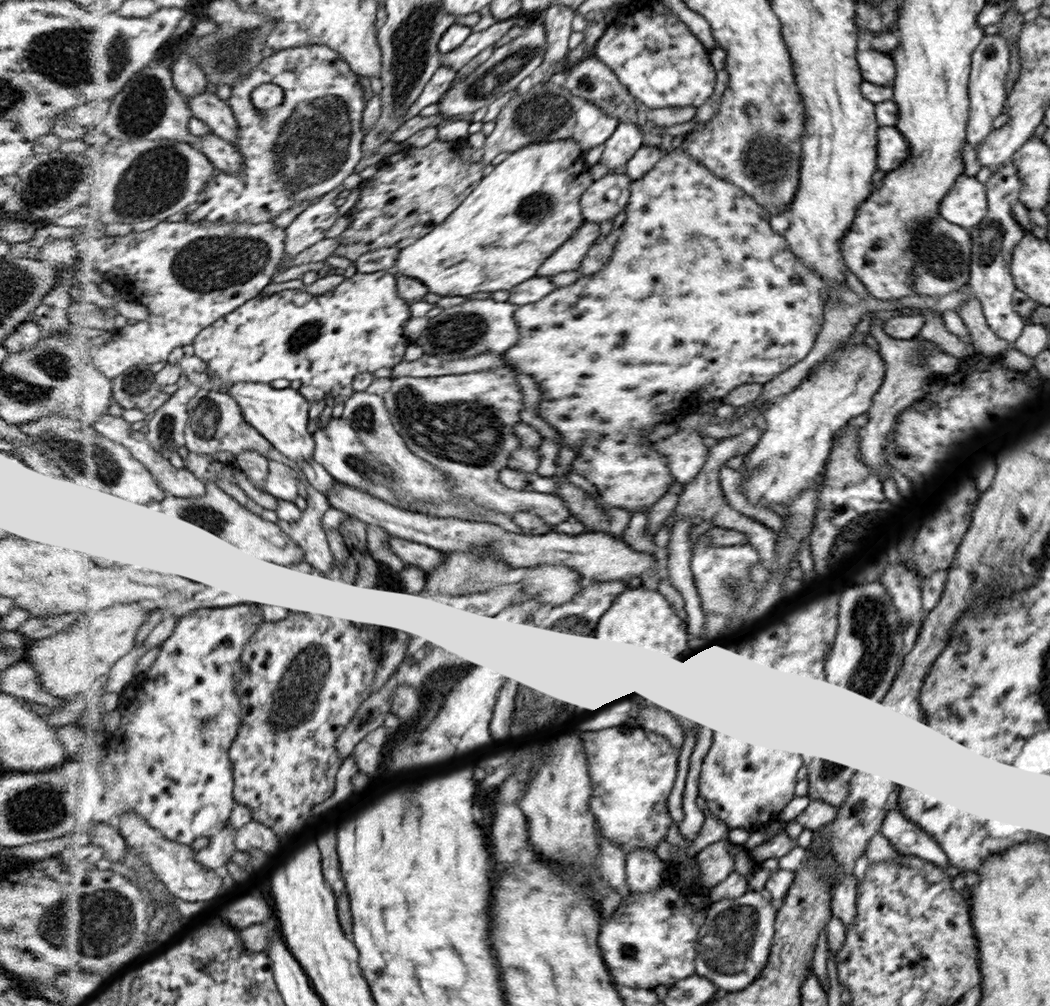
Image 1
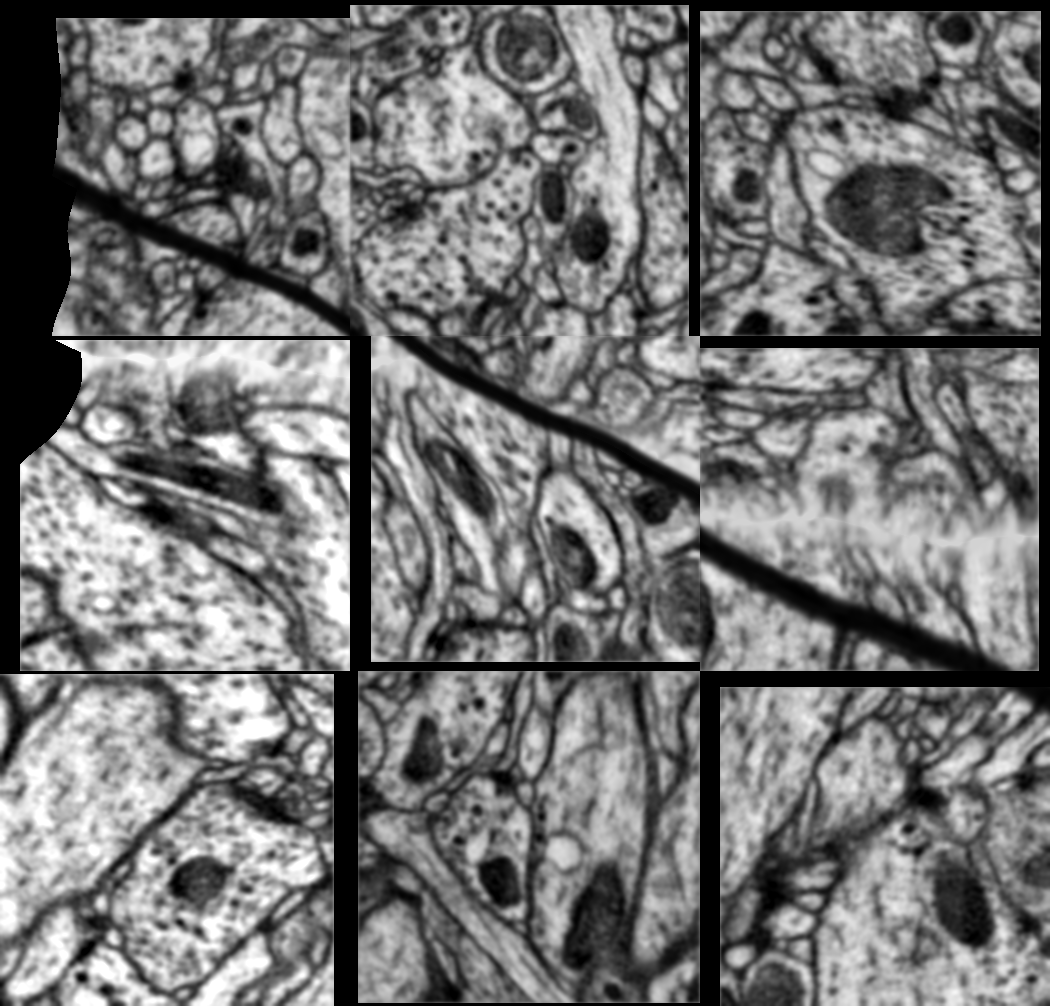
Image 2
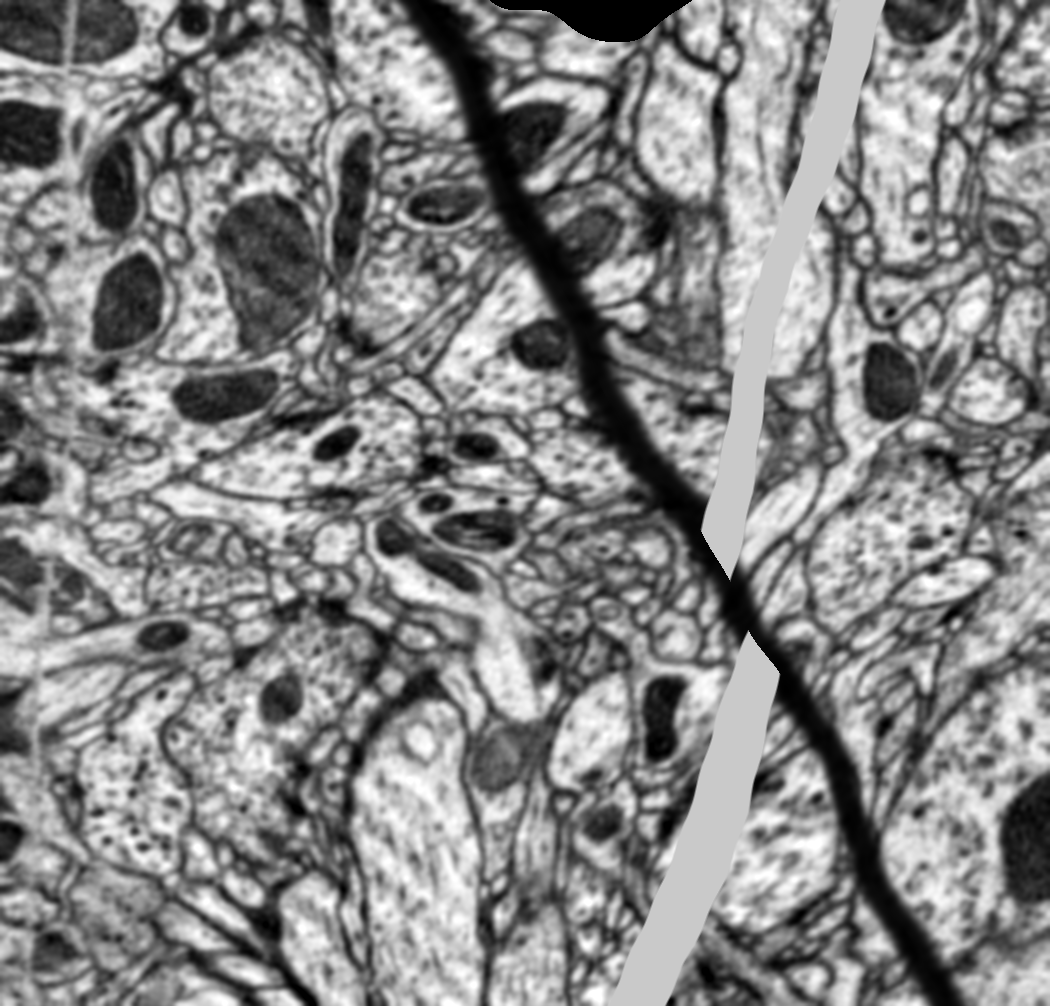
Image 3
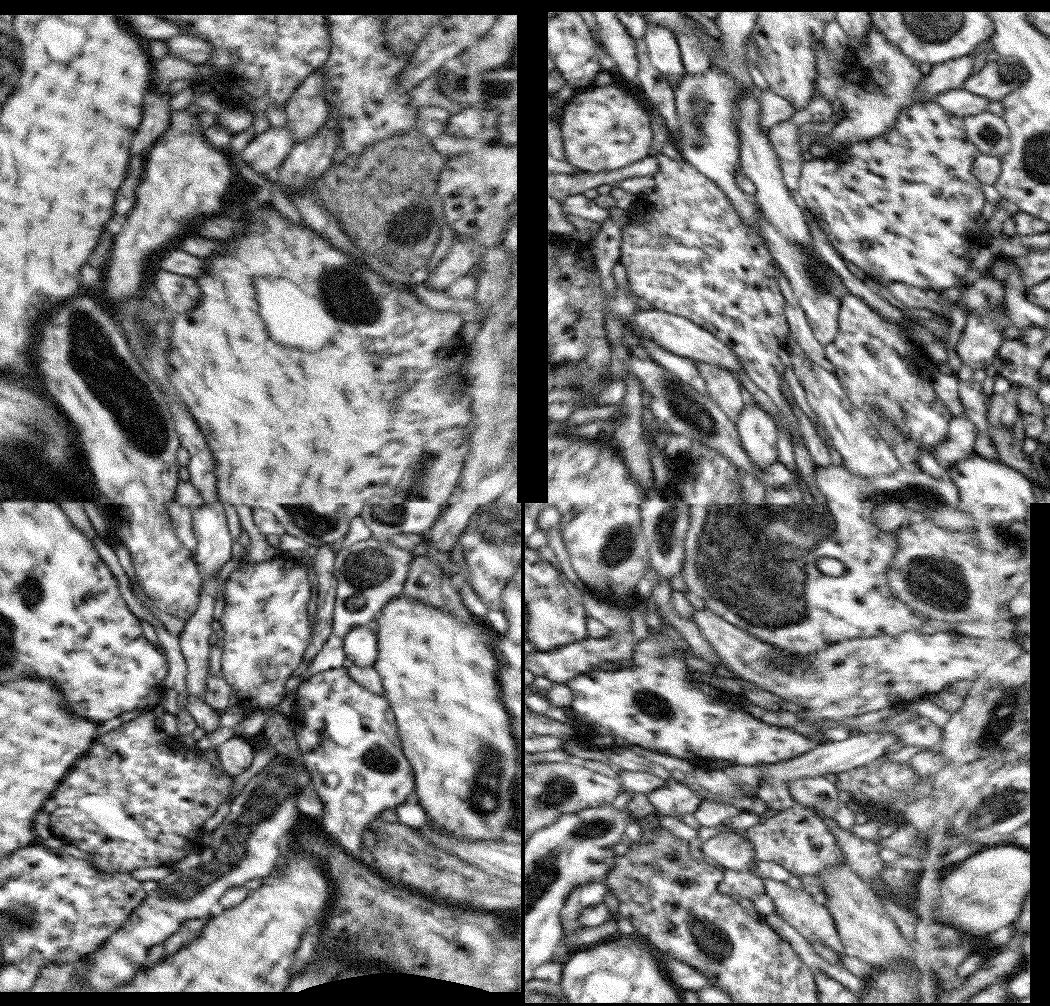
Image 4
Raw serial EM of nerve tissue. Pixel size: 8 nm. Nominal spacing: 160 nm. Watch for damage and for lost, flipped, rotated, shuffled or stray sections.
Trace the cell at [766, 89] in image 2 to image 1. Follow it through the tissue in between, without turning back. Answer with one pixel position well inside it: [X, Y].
[474, 44]

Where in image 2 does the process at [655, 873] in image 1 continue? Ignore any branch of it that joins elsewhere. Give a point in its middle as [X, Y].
[536, 738]

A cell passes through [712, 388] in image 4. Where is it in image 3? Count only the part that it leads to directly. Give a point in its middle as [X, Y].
[874, 629]

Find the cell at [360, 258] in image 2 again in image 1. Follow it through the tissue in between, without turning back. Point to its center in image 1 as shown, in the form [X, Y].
[710, 290]

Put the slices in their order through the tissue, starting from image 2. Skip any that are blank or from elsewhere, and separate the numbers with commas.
2, 4, 3, 1

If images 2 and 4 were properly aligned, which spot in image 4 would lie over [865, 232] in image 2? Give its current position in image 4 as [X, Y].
[741, 590]

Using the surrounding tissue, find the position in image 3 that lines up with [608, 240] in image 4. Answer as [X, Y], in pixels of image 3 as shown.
[991, 493]

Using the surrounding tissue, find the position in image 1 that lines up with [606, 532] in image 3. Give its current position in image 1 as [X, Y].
[607, 427]

